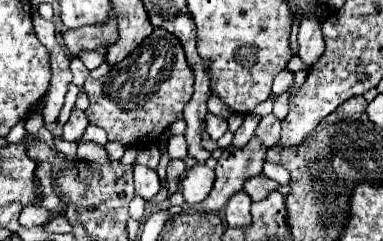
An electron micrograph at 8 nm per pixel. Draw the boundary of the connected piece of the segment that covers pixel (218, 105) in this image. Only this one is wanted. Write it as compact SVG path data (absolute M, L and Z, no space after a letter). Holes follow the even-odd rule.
M215 95L209 97L209 101L207 101L207 109L209 109L209 113L213 113L213 115L221 115L221 117L229 117L232 114L227 105L223 105L221 99L217 99ZM227 111L230 111L229 115L227 115Z

